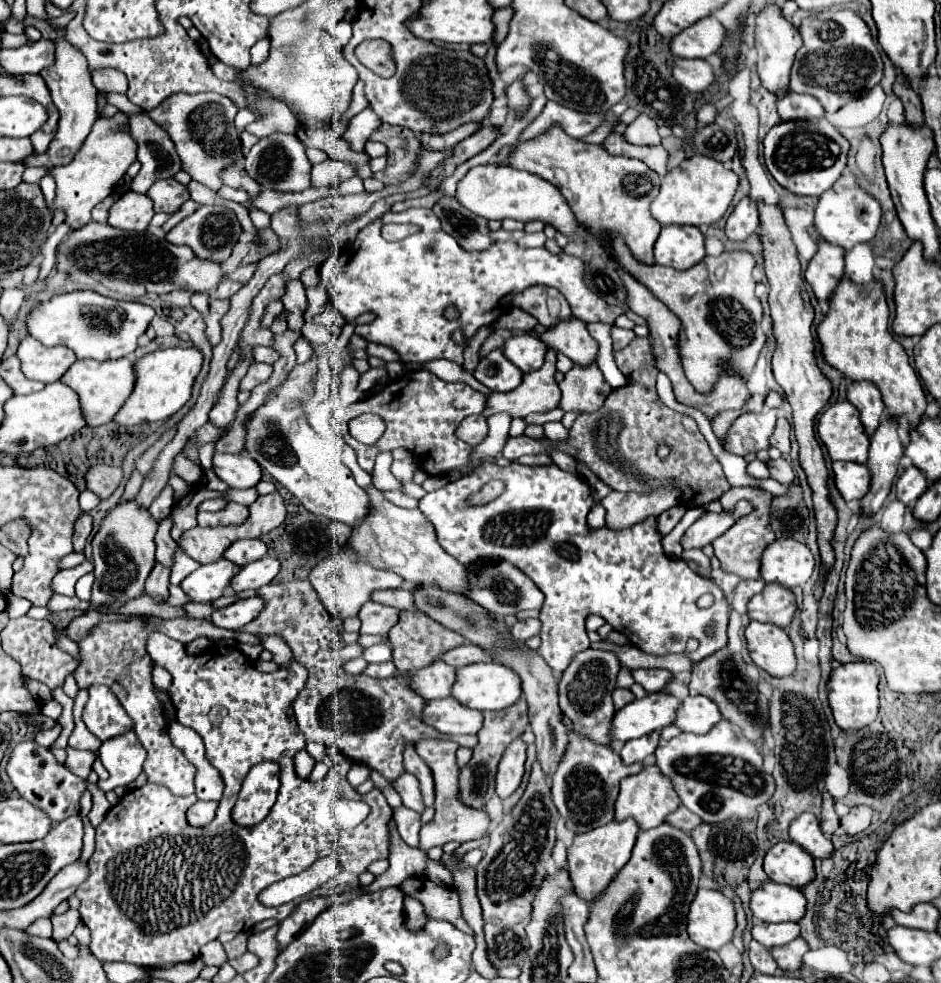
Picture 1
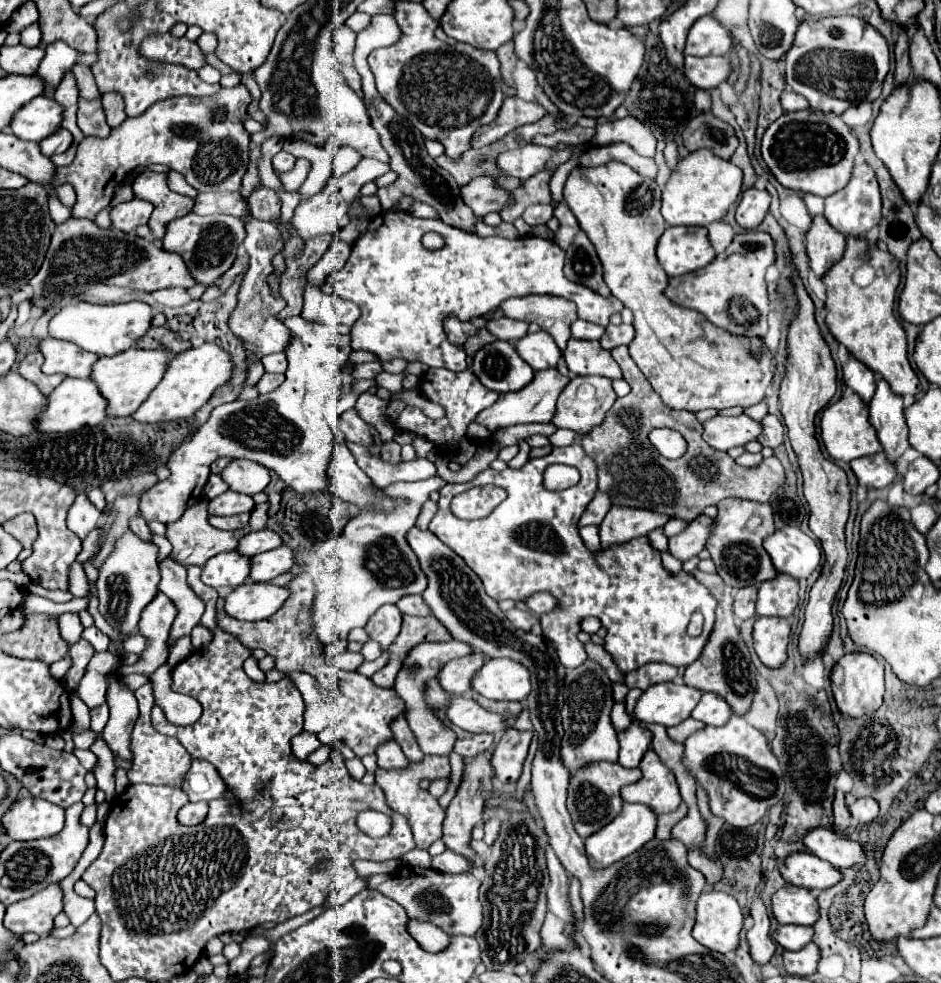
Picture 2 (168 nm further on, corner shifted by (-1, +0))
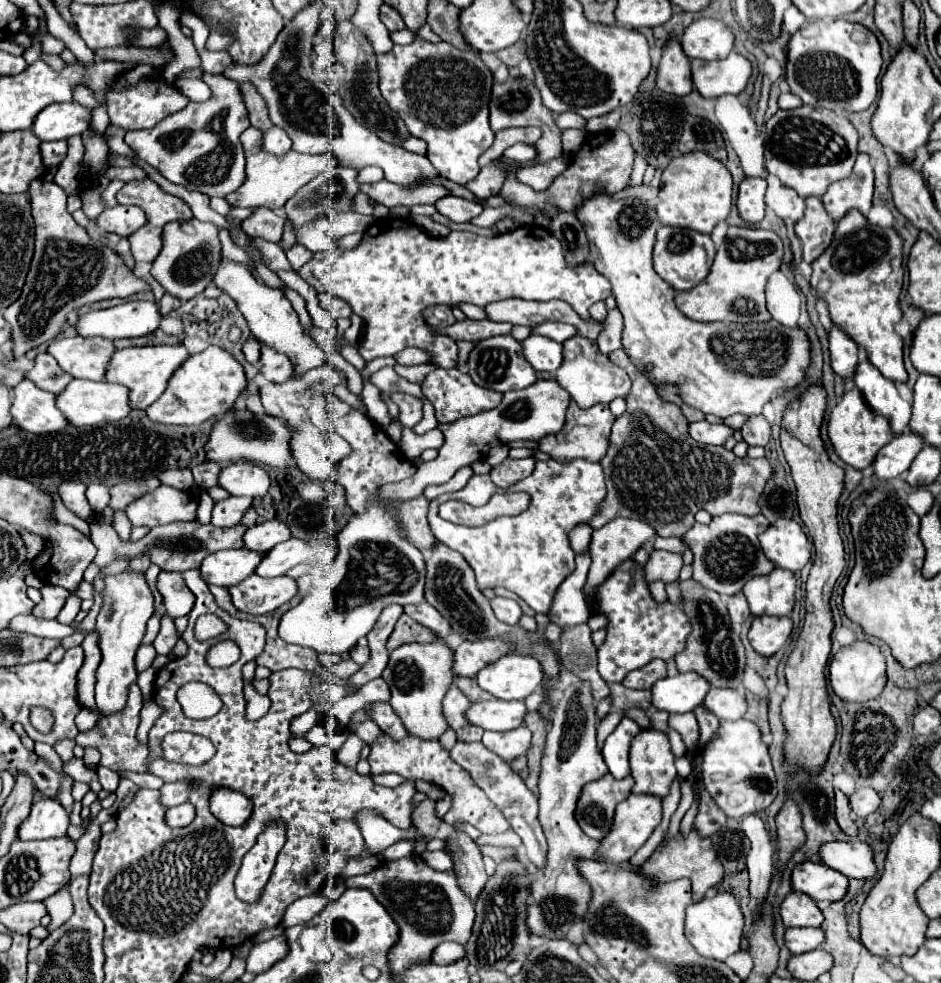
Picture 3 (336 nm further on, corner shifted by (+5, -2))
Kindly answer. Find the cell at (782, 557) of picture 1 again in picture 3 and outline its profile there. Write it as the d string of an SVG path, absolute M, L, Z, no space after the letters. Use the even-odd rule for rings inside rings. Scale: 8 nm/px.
M777 519L765 533L759 535L761 549L775 565L799 571L811 557L809 539L801 525L793 519Z

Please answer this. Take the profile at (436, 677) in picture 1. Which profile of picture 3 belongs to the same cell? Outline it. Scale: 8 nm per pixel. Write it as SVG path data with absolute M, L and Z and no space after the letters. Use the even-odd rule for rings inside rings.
M489 637L489 639L481 639L481 641L463 641L455 653L453 673L473 677L485 665L489 665L509 653L513 653L513 643L505 641L503 637Z

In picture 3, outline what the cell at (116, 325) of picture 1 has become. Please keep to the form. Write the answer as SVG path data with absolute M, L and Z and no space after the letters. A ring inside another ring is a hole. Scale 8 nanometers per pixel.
M129 301L111 309L81 315L75 327L83 337L105 337L113 341L153 333L159 327L161 317L159 303L155 301Z

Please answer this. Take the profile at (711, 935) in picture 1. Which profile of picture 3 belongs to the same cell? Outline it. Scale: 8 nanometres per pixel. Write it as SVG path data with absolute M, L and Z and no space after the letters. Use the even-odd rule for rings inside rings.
M717 893L713 899L703 899L687 907L687 921L685 921L685 935L691 945L697 949L699 955L707 959L725 961L729 955L741 949L741 935L743 935L743 913L739 901L731 893Z

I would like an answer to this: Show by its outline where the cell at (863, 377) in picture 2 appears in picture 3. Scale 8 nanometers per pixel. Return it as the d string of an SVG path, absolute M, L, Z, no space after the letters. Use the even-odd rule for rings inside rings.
M837 325L829 329L829 351L831 351L831 367L837 375L849 377L857 367L857 343L841 331Z

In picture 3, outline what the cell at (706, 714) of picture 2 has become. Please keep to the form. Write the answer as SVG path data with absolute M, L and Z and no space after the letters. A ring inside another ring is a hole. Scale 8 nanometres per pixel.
M713 687L707 693L703 705L707 709L713 709L713 713L717 713L717 717L721 717L723 721L737 721L747 713L747 699L735 689Z

